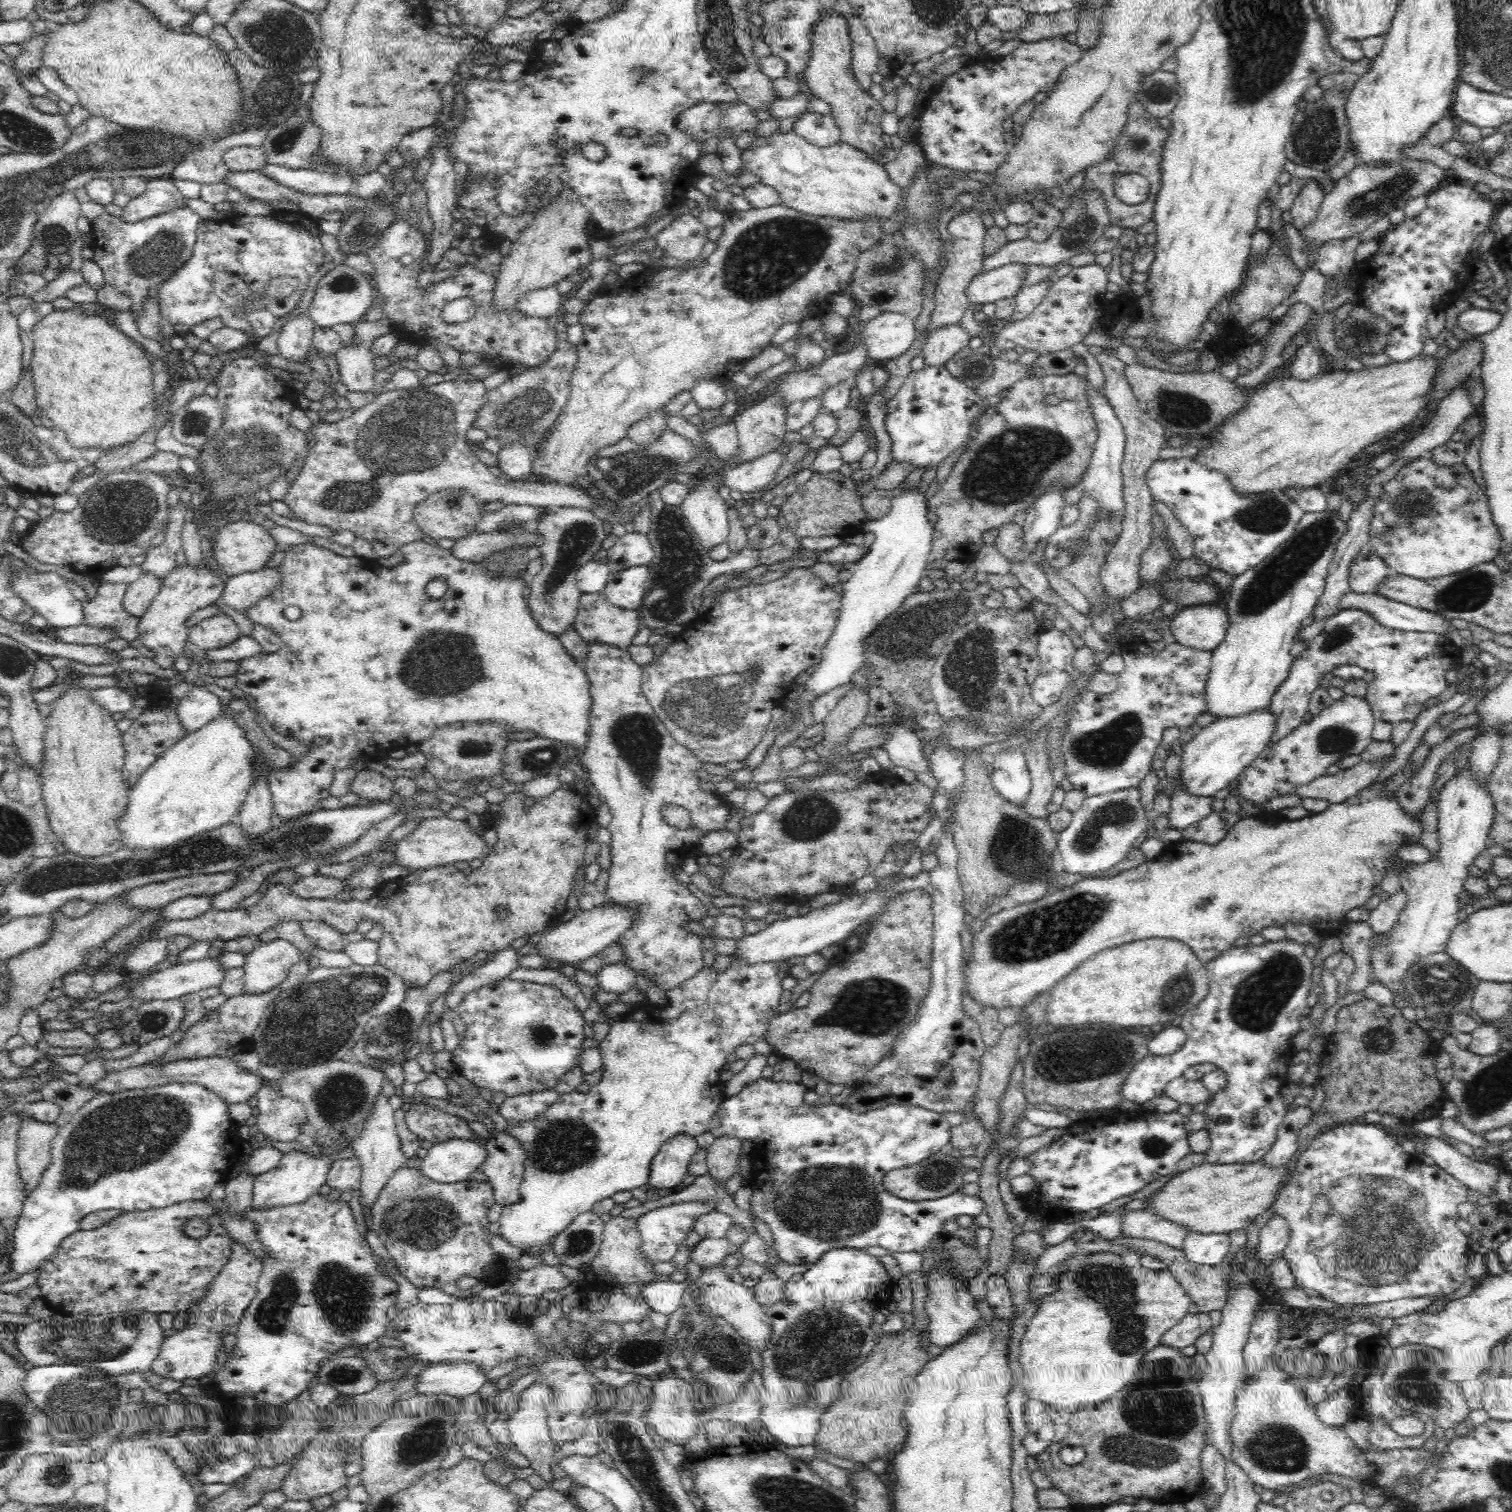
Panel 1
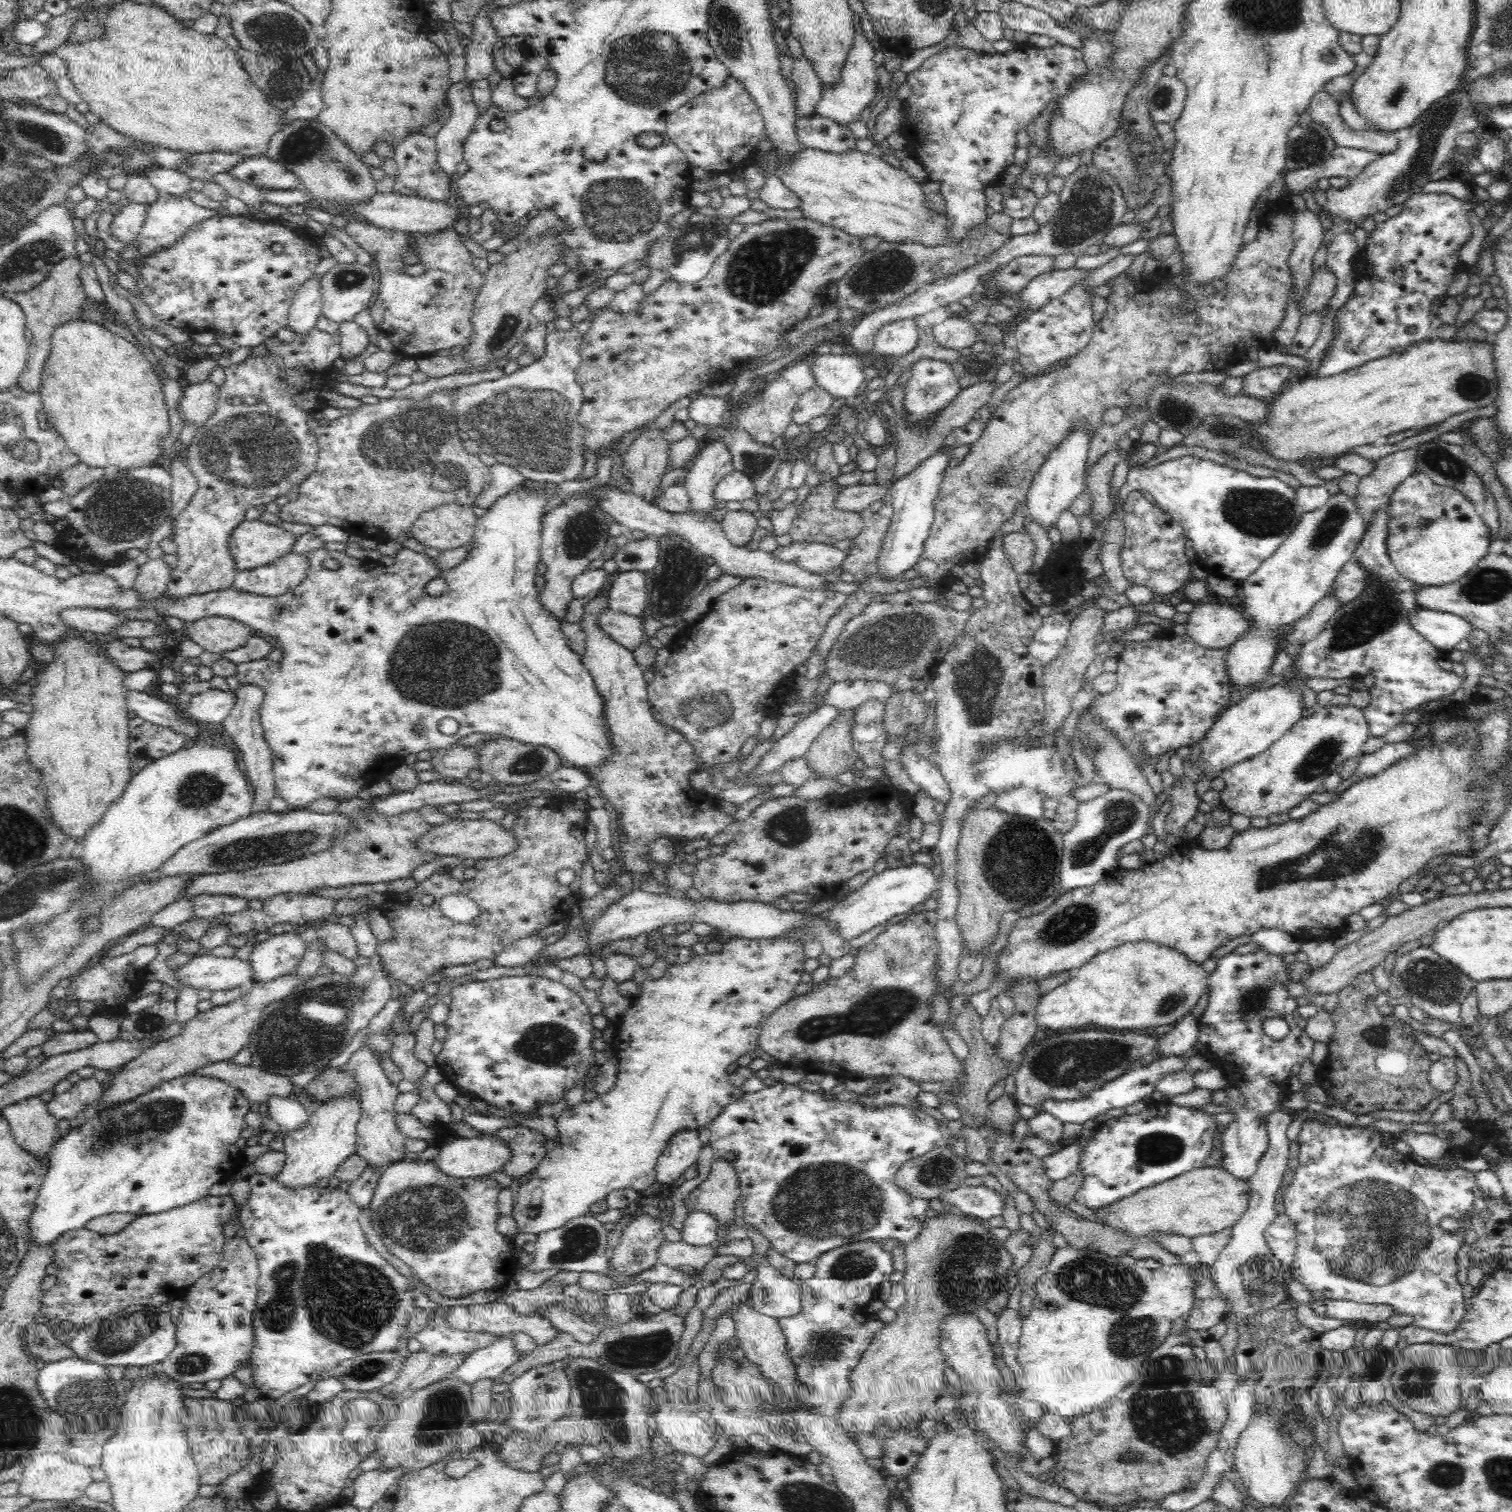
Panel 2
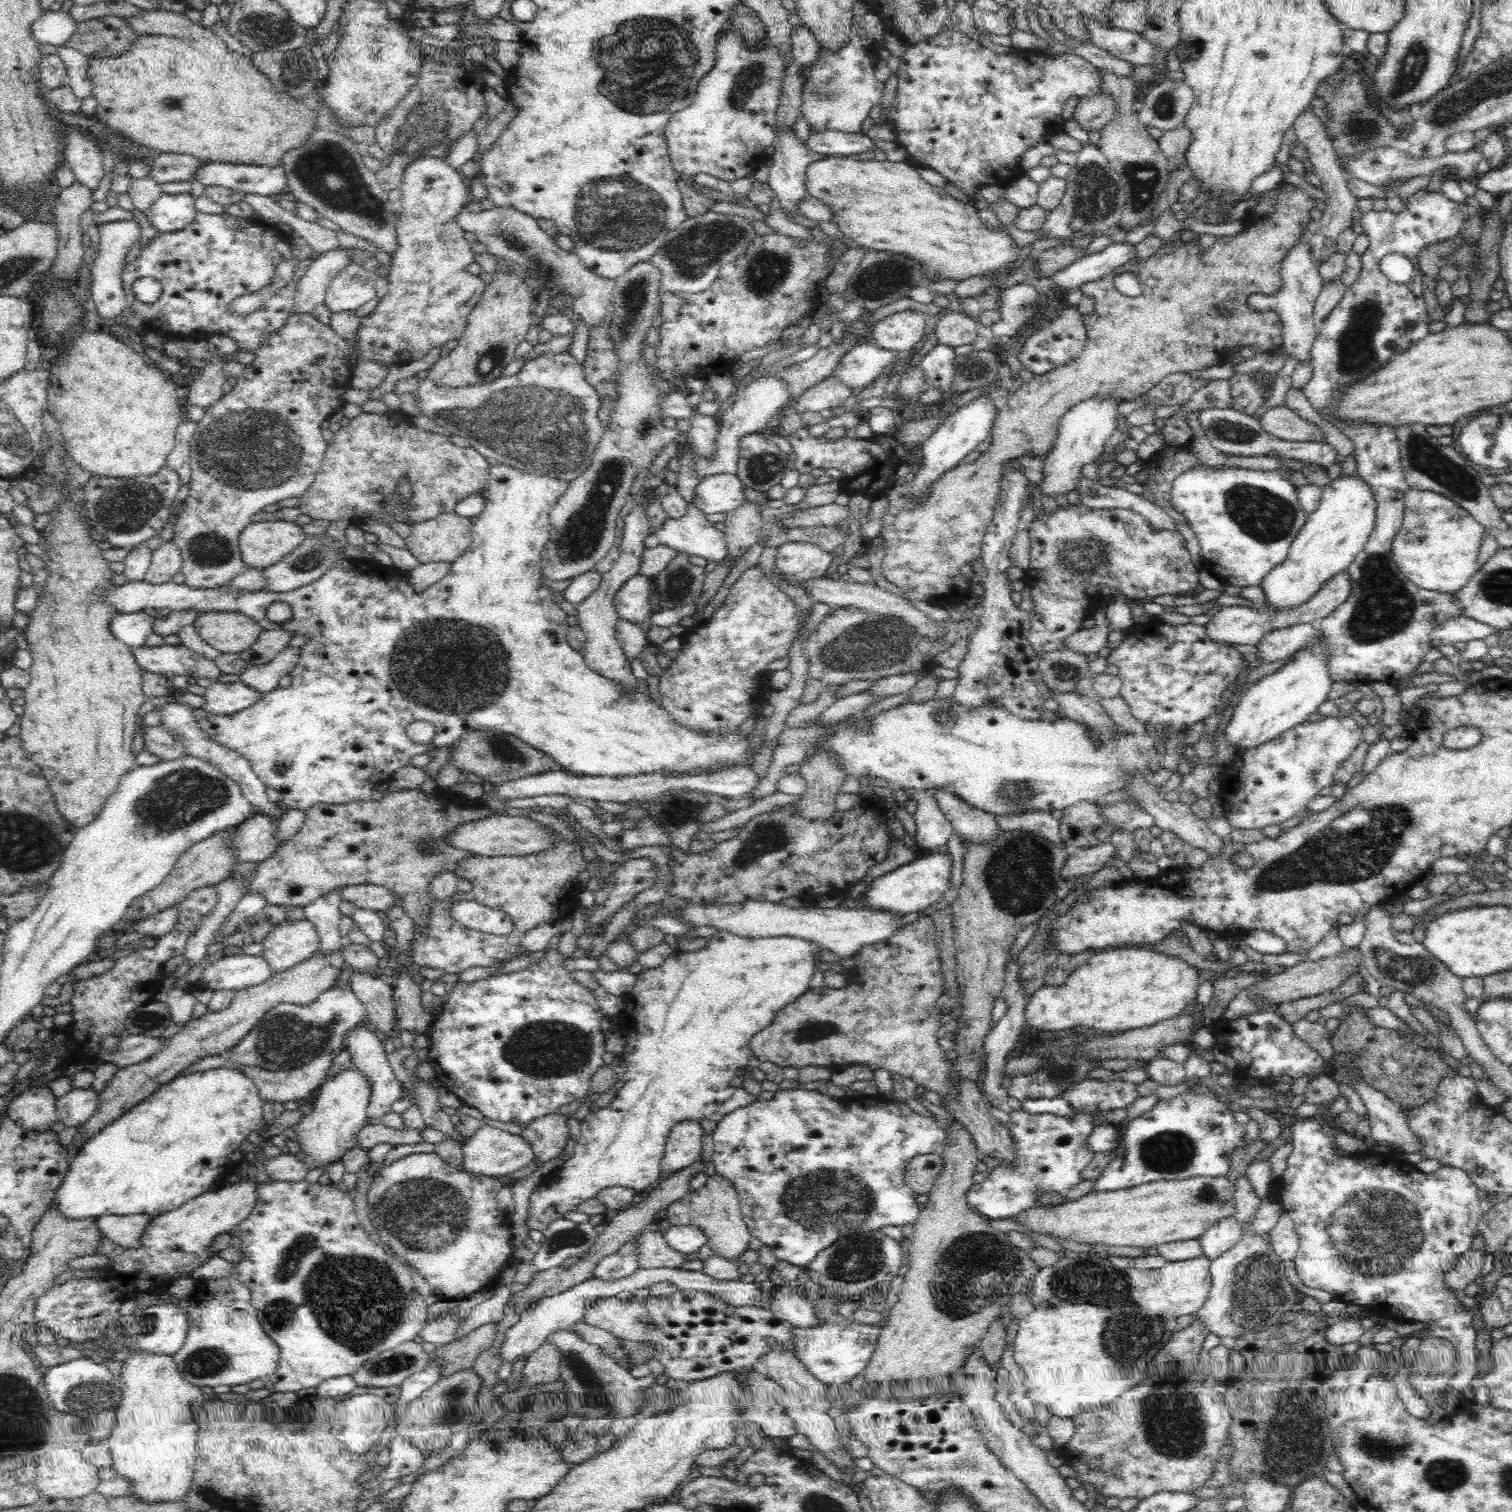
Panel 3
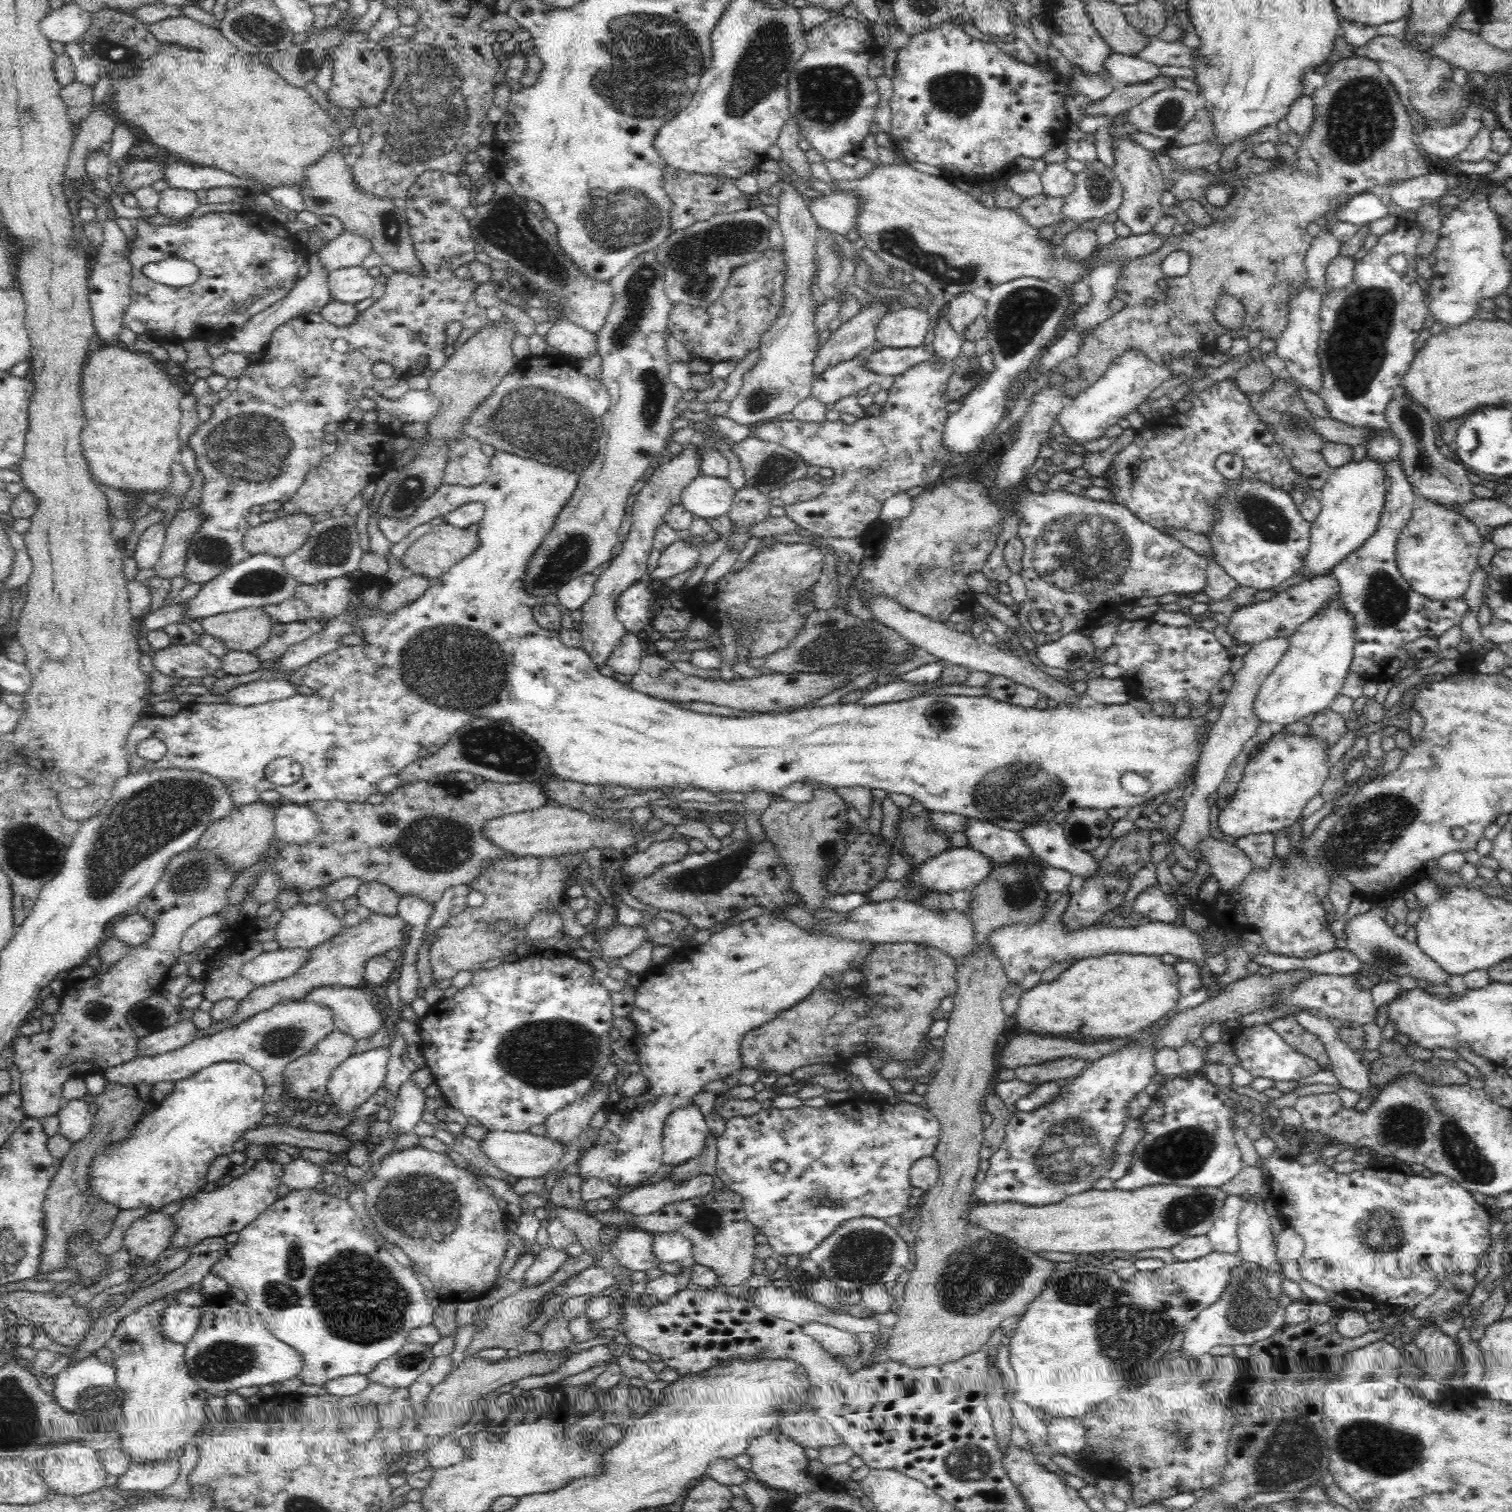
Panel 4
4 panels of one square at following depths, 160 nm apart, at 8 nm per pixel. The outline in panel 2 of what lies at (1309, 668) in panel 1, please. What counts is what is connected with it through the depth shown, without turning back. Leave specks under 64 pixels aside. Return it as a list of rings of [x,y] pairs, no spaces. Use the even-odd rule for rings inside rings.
[[[1391,494],[1384,502],[1384,506],[1374,510],[1374,516],[1367,525],[1366,533],[1355,550],[1354,560],[1358,561],[1358,565],[1366,571],[1364,590],[1360,592],[1358,598],[1340,605],[1316,638],[1301,646],[1294,665],[1296,674],[1304,675],[1306,678],[1350,678],[1361,682],[1366,676],[1376,677],[1375,686],[1368,689],[1371,694],[1370,704],[1363,710],[1370,737],[1384,736],[1402,722],[1402,714],[1413,709],[1416,710],[1419,704],[1430,703],[1433,699],[1456,692],[1462,686],[1464,679],[1453,672],[1447,673],[1439,668],[1436,660],[1443,658],[1447,653],[1436,649],[1410,624],[1409,616],[1414,611],[1422,609],[1422,606],[1416,602],[1416,591],[1422,586],[1404,578],[1390,560],[1386,545],[1388,530],[1390,530],[1388,529],[1389,514],[1387,510],[1390,505]]]

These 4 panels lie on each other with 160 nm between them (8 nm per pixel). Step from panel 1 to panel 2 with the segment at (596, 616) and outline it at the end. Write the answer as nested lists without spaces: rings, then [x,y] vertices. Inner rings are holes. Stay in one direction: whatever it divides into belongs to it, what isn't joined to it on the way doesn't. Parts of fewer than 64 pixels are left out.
[[[612,609],[600,616],[600,625],[610,638],[631,652],[647,640],[643,621],[641,617],[617,613]]]

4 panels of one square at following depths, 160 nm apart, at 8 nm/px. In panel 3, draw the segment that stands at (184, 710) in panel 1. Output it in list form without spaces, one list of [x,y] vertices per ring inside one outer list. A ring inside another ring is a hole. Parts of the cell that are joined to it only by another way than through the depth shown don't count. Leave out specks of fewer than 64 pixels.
[[[215,681],[205,688],[203,709],[216,715],[230,715],[252,706],[264,695],[242,682],[222,684]]]

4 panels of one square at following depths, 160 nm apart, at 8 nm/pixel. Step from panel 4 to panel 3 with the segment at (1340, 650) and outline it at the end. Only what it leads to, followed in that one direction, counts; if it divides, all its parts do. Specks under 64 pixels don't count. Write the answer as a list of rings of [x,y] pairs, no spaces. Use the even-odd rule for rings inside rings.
[[[1317,628],[1312,640],[1290,657],[1283,668],[1255,682],[1241,697],[1225,729],[1226,740],[1241,751],[1260,746],[1262,742],[1272,740],[1293,726],[1308,721],[1308,717],[1330,698],[1328,693],[1334,680],[1330,677],[1328,656],[1329,646]]]

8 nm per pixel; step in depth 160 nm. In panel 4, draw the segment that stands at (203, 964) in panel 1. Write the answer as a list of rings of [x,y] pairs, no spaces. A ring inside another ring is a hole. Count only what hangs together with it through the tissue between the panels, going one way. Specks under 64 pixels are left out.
[[[289,949],[276,952],[265,952],[256,956],[254,960],[243,964],[240,972],[256,986],[268,985],[288,978],[310,960],[312,950]]]

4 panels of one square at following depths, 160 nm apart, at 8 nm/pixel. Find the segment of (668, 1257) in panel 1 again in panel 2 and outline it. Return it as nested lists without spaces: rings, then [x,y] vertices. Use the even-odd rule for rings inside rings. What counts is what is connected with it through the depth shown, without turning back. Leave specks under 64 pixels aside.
[[[647,1214],[639,1216],[625,1227],[620,1243],[608,1253],[608,1271],[632,1277],[656,1264],[656,1250],[664,1242],[660,1233],[669,1216],[655,1220]]]

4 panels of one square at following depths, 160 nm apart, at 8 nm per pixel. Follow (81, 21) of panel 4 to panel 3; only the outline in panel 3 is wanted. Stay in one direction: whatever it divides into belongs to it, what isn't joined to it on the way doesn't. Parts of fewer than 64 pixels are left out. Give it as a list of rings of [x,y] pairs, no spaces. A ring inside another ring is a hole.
[[[48,10],[31,24],[32,36],[38,45],[51,44],[57,48],[62,47],[76,32],[77,24],[69,11]]]

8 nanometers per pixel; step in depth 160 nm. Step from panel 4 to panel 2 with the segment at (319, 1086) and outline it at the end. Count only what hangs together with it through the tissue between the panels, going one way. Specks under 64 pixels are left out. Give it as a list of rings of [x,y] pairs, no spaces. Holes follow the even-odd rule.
[[[233,1060],[200,1067],[195,1073],[227,1082],[252,1104],[267,1102],[271,1096],[296,1096],[299,1092],[288,1075],[270,1074],[250,1064],[236,1064]]]

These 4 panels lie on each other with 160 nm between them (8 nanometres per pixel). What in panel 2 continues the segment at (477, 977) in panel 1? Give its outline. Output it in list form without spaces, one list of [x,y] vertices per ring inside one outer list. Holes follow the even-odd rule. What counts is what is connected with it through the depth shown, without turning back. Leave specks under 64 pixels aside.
[[[537,934],[522,938],[508,946],[494,961],[496,966],[523,966],[538,958],[546,947],[545,938]]]

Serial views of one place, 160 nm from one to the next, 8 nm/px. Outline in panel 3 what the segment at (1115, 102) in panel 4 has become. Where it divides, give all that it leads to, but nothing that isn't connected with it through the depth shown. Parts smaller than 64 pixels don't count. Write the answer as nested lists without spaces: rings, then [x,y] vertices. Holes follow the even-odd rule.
[[[1104,92],[1091,97],[1082,97],[1075,106],[1073,119],[1090,132],[1090,130],[1100,130],[1104,128],[1116,110],[1113,98]]]

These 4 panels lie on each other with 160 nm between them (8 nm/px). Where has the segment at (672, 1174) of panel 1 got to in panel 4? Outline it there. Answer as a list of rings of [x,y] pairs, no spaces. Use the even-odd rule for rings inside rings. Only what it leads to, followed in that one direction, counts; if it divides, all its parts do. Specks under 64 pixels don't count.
[[[695,1104],[680,1106],[666,1117],[661,1140],[664,1164],[681,1165],[700,1154],[710,1132],[704,1119]]]

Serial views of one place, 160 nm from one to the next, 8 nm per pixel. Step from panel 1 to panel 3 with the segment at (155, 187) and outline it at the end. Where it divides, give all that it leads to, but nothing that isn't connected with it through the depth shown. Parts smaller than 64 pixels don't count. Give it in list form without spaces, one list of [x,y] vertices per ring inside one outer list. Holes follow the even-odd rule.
[[[134,220],[106,222],[99,225],[99,236],[98,256],[91,264],[90,294],[99,320],[104,318],[119,320],[121,312],[128,307],[122,280],[122,273],[128,264],[125,261],[126,255],[134,246],[134,242],[140,238],[140,227]]]

